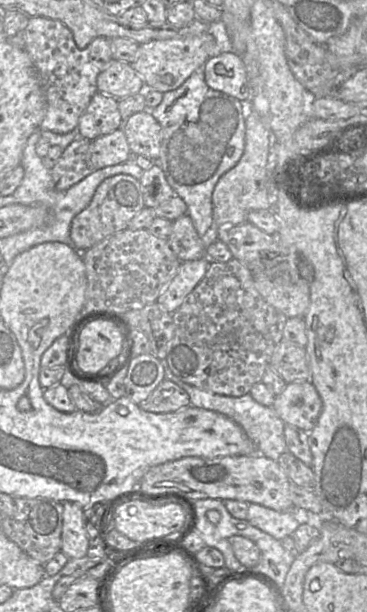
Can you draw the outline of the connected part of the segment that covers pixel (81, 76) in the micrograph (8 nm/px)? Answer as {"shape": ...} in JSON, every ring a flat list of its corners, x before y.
{"shape":[[28,17,24,43,46,98,46,113,40,129,59,134,75,130,80,116,97,92,98,74,113,60,110,40,98,36,86,47,79,48,72,32,62,22,46,17]]}

